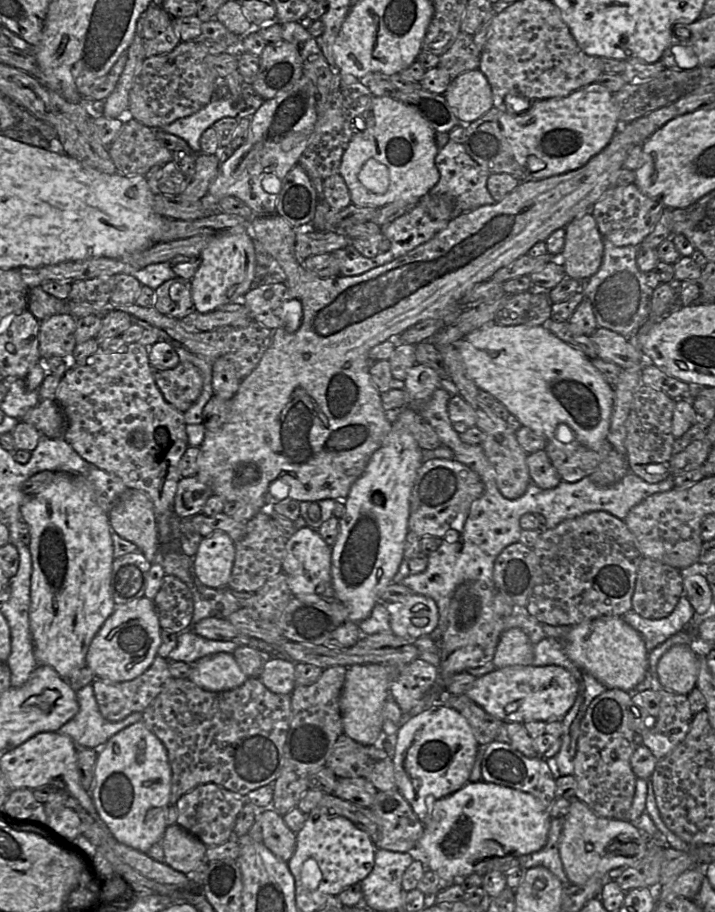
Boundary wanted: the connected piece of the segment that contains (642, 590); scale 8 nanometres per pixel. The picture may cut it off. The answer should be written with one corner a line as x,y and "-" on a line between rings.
643,557
638,568
632,609
647,619
669,616
683,595
683,572

